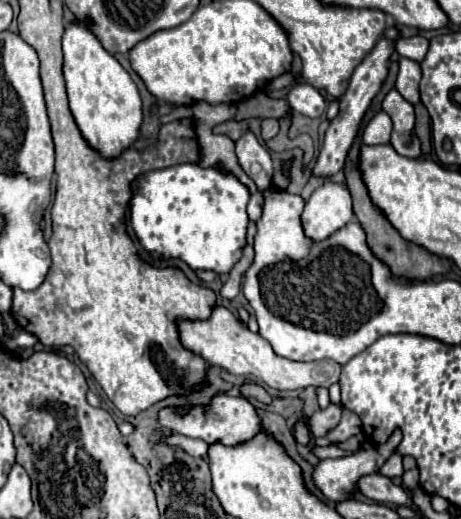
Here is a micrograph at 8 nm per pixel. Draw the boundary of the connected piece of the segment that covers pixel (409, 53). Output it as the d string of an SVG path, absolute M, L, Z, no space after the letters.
M413 36L413 38L401 38L401 42L397 42L397 52L399 56L405 58L413 58L417 62L421 62L425 58L429 50L429 40L423 36Z

